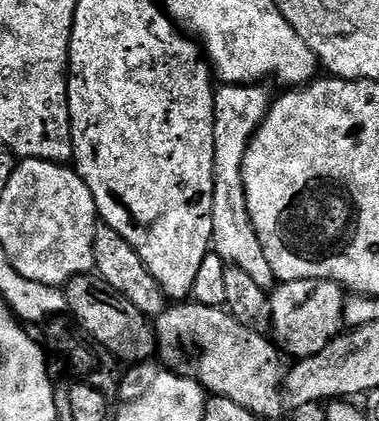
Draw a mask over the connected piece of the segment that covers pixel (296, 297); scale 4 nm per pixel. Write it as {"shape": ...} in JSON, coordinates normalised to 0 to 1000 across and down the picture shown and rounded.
{"shape":[[[865,665],[741,672],[707,708],[707,767],[723,781],[718,803],[736,834],[755,846],[768,841],[768,853],[789,855],[831,846],[855,829],[905,781],[902,755],[908,765],[908,739],[918,727],[910,703],[905,682]]]}

